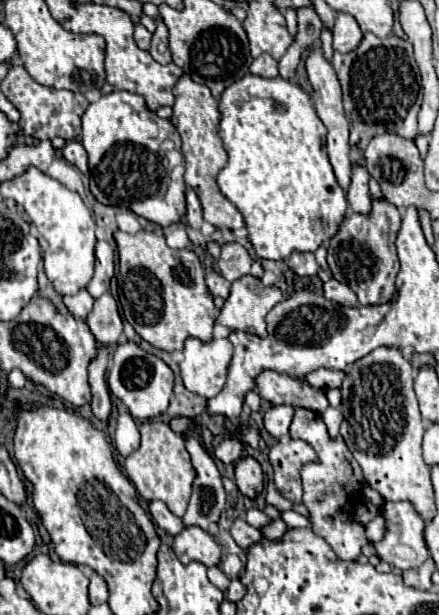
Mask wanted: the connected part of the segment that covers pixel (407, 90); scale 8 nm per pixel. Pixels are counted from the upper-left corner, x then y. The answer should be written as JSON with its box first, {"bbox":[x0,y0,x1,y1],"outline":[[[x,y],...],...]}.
{"bbox":[332,33,422,155],"outline":[[[366,33],[354,53],[334,53],[332,67],[342,87],[342,103],[350,127],[352,155],[364,151],[378,133],[396,133],[404,139],[416,137],[416,117],[422,105],[422,85],[412,45],[396,35],[378,39]]]}

